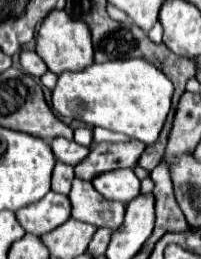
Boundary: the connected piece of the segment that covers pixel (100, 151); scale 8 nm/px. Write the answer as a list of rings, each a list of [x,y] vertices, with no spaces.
[[[132,139],[126,143],[116,143],[116,145],[92,145],[90,155],[84,159],[84,163],[76,165],[76,177],[84,181],[92,181],[100,173],[114,171],[120,167],[134,167],[144,153],[146,145]]]

